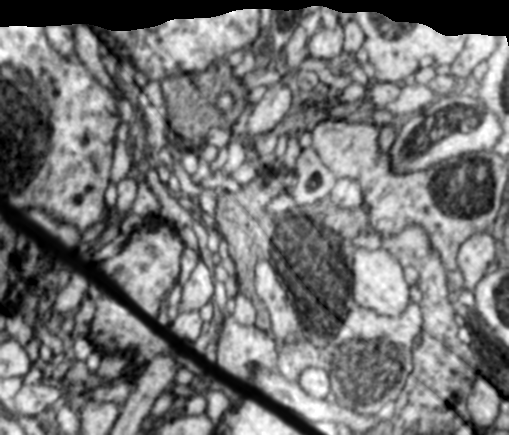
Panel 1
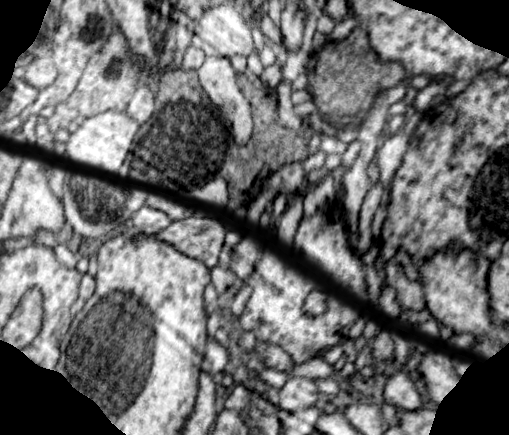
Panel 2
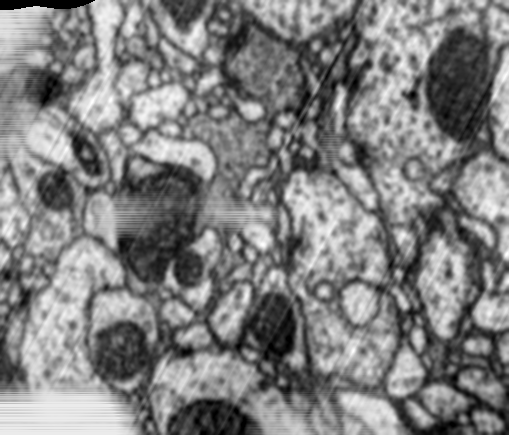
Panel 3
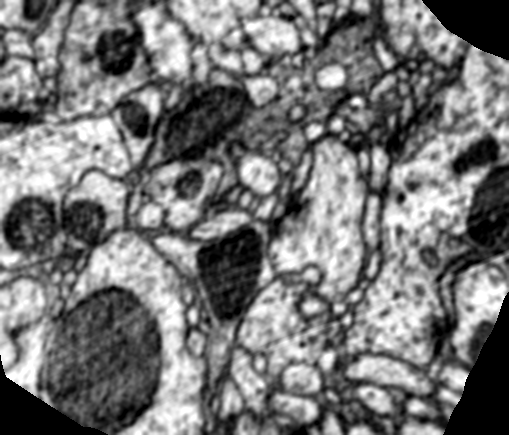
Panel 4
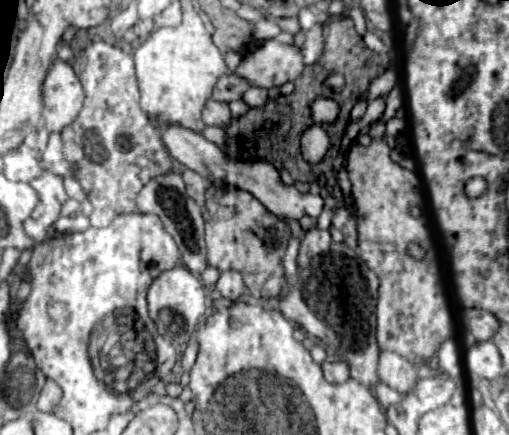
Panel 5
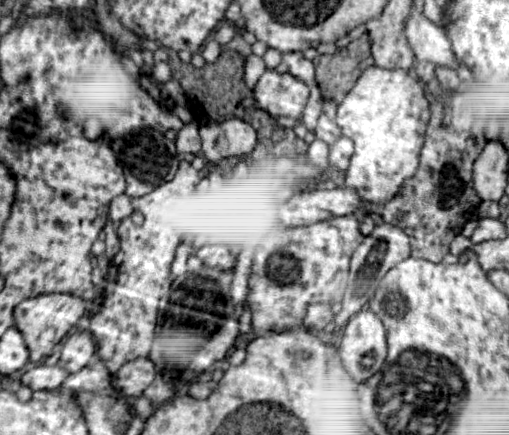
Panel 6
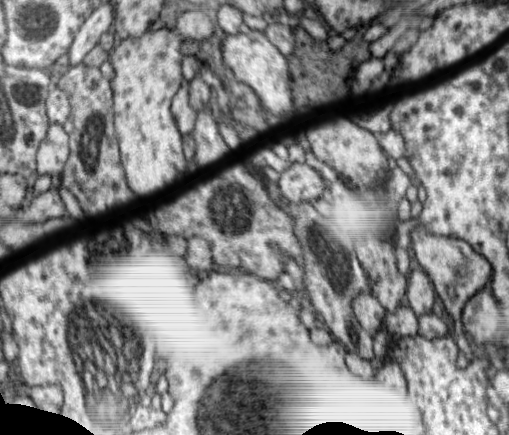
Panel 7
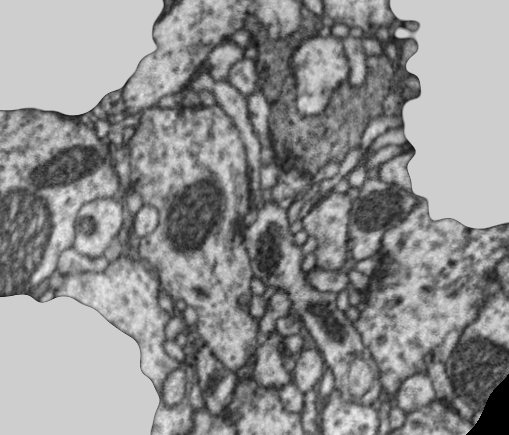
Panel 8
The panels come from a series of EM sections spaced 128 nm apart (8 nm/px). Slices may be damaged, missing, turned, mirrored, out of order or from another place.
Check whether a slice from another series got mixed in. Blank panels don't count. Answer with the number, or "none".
none

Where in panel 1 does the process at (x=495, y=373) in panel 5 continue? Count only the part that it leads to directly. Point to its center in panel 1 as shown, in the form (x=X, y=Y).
(x=5, y=359)

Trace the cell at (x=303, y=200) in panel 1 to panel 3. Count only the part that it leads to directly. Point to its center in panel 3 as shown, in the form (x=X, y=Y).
(x=190, y=154)

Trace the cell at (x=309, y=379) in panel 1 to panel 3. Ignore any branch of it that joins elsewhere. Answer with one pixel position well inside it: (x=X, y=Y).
(x=192, y=338)

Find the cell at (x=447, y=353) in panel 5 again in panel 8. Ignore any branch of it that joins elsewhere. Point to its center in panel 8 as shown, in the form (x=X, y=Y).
(x=310, y=369)

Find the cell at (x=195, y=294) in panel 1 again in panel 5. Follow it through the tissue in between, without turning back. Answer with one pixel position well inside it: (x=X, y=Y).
(x=261, y=179)

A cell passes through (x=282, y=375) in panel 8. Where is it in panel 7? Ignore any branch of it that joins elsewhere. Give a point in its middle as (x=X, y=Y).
(x=405, y=323)

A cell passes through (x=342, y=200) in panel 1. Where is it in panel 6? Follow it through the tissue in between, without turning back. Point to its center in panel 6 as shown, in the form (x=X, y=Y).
(x=326, y=130)

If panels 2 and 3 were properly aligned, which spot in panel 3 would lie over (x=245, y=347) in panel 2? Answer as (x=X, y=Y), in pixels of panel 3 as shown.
(x=328, y=381)

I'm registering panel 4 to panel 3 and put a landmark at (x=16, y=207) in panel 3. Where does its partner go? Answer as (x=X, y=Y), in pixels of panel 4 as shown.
(x=61, y=53)

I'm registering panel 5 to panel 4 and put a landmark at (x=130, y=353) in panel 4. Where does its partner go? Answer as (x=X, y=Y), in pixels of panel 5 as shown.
(x=278, y=413)

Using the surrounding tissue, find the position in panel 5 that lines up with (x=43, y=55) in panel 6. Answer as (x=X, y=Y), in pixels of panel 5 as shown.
(x=501, y=66)

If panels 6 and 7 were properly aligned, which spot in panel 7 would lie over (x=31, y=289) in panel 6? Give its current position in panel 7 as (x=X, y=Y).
(x=480, y=242)

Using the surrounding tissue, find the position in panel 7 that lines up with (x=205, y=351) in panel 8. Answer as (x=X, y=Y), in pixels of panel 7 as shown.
(x=339, y=319)

